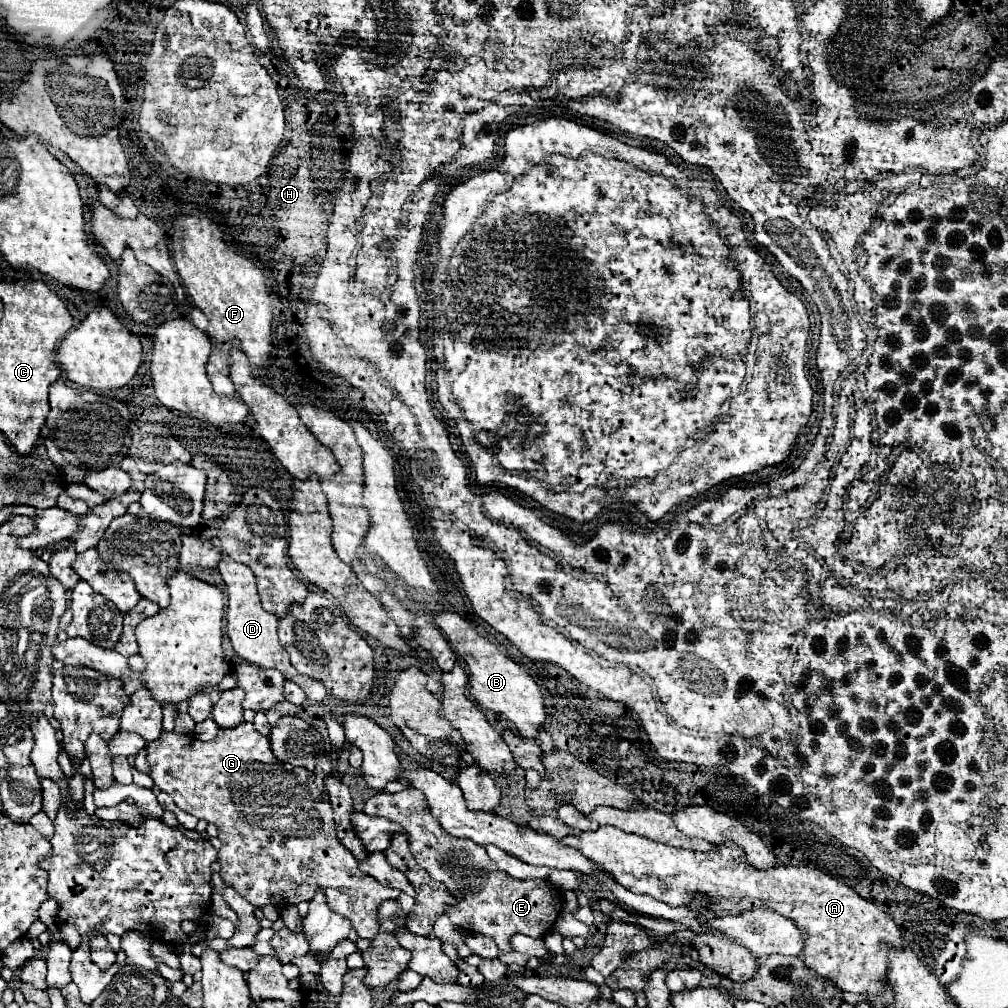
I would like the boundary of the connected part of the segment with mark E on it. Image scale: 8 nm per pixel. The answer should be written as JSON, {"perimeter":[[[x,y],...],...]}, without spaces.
{"perimeter":[[[412,787],[399,793],[377,793],[365,801],[367,815],[381,815],[389,821],[399,823],[409,835],[411,853],[417,863],[429,871],[435,881],[441,881],[459,903],[449,907],[447,917],[461,929],[477,935],[491,937],[499,951],[513,951],[513,935],[529,935],[541,939],[555,925],[561,913],[561,891],[549,879],[513,879],[499,871],[487,857],[485,847],[469,841],[451,837],[441,823],[431,815],[424,794]]]}

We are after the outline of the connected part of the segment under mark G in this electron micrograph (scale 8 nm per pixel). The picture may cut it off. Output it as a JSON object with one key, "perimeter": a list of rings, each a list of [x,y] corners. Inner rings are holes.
{"perimeter":[[[241,723],[239,727],[233,727],[233,729],[221,729],[219,735],[211,741],[201,741],[201,739],[195,739],[193,735],[171,735],[171,741],[173,741],[173,747],[177,745],[177,753],[171,753],[169,757],[171,759],[165,759],[167,753],[159,753],[159,747],[157,745],[149,745],[147,747],[147,753],[151,755],[151,759],[147,759],[149,763],[149,777],[155,781],[155,785],[169,793],[175,801],[175,805],[179,809],[183,809],[185,813],[191,813],[195,817],[201,817],[209,823],[213,823],[217,829],[219,829],[219,839],[221,839],[221,849],[219,849],[219,865],[221,865],[221,877],[237,889],[239,895],[243,895],[251,905],[255,907],[263,907],[263,905],[279,905],[279,903],[291,903],[291,905],[297,905],[299,901],[311,901],[313,899],[313,893],[317,889],[323,889],[325,895],[327,895],[327,903],[339,911],[339,914],[343,915],[345,918],[349,919],[353,923],[353,929],[357,931],[357,935],[361,938],[372,940],[379,933],[379,923],[378,923],[378,908],[385,899],[398,899],[399,890],[387,888],[377,883],[377,879],[365,875],[361,869],[359,869],[359,863],[357,859],[353,859],[353,853],[345,849],[345,845],[341,843],[341,839],[337,837],[337,827],[335,827],[335,821],[333,821],[333,807],[329,805],[329,799],[317,789],[315,785],[315,773],[303,769],[303,767],[293,767],[289,763],[281,763],[277,757],[273,757],[273,749],[271,749],[271,743],[265,735],[261,735],[253,723]],[[181,737],[185,737],[185,757],[181,755]]]}

